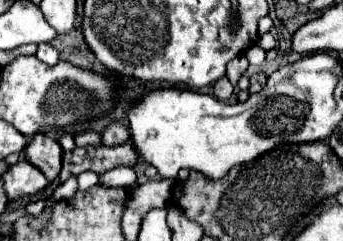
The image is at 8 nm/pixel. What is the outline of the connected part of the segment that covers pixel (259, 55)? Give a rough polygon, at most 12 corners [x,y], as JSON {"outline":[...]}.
{"outline":[[254,44],[244,54],[252,66],[266,60],[266,50]]}

